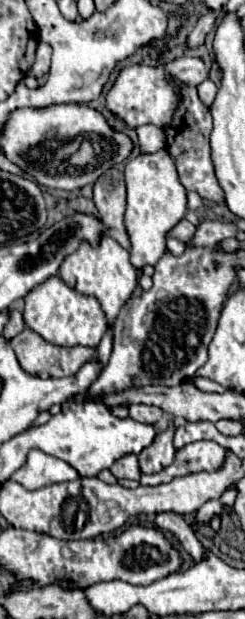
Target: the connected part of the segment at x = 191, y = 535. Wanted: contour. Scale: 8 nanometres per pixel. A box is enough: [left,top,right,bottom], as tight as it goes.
[155,512,203,560]

